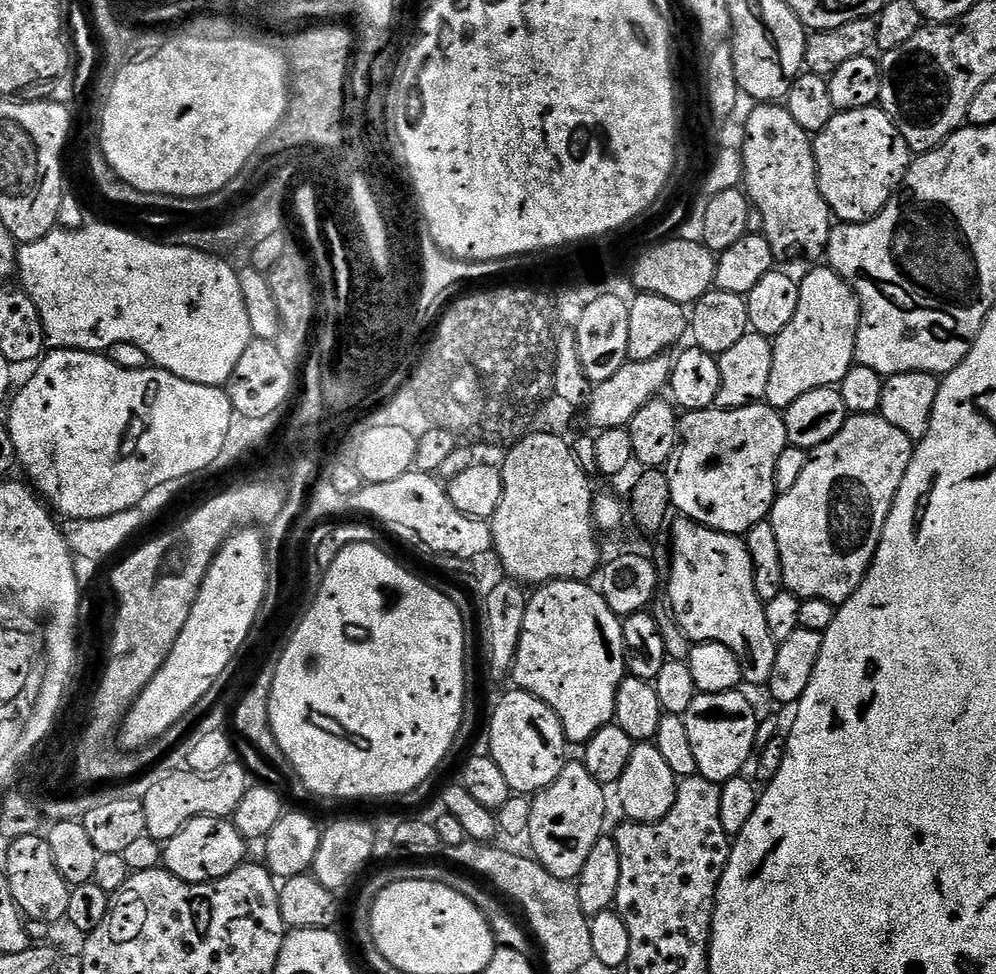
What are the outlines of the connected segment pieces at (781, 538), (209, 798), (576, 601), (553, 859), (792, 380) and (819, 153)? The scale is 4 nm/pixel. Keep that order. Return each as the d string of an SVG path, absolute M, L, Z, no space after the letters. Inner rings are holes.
M879 414L871 416L849 415L848 421L842 426L842 430L838 430L838 434L834 434L834 438L830 438L825 444L814 449L808 457L802 474L798 474L798 482L794 482L794 486L790 486L790 490L781 492L775 497L770 513L774 534L778 534L778 550L782 554L782 578L787 591L799 596L801 600L822 598L837 606L845 604L852 597L854 590L858 590L858 586L864 581L864 575L867 574L869 566L872 565L872 559L880 545L882 530L886 526L886 518L894 506L894 498L896 491L902 486L902 478L906 478L906 470L912 461L913 451L913 440L906 434L902 434L902 430L898 430L898 426L890 426L890 422L886 422L886 418Z
M239 762L228 764L215 776L203 776L197 772L181 770L169 771L158 786L153 786L150 794L144 799L146 810L146 833L159 842L167 842L171 836L178 834L186 822L203 816L235 817L238 802L246 798L246 790L250 787L248 772Z
M551 580L548 584L539 585L535 589L536 593L531 593L528 605L526 606L526 618L522 622L522 634L518 642L518 650L516 651L516 660L512 663L510 679L513 680L517 689L534 694L542 702L546 702L546 706L550 706L550 710L554 710L554 714L558 714L558 718L562 722L562 730L564 737L568 740L569 745L583 746L587 744L590 738L594 738L594 734L598 734L598 730L602 730L606 725L613 723L616 719L616 699L618 698L618 686L623 682L626 675L626 649L624 647L624 626L621 617L607 605L604 596L600 590L595 587L592 589L591 583L583 580Z
M568 762L552 785L535 793L526 840L532 843L535 859L554 878L575 881L590 858L590 850L594 850L594 842L605 835L604 792L605 785L598 783L582 762Z
M813 268L816 269L799 281L798 310L794 310L790 326L774 338L770 382L766 382L764 400L777 410L798 402L798 398L810 394L810 390L839 386L854 367L860 300L856 291L833 268Z
M873 106L849 112L837 112L833 120L815 133L816 169L822 194L833 217L845 224L865 224L874 219L897 195L904 183L904 175L912 165L914 153L908 147L906 138L896 128L896 124L885 114L883 108Z

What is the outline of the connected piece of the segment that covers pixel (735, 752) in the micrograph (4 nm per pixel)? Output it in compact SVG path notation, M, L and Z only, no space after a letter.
M740 690L722 694L701 692L694 702L690 702L690 710L686 710L683 715L686 731L690 734L690 746L694 749L694 759L698 761L697 773L718 785L741 775L757 751L758 715L742 693Z

